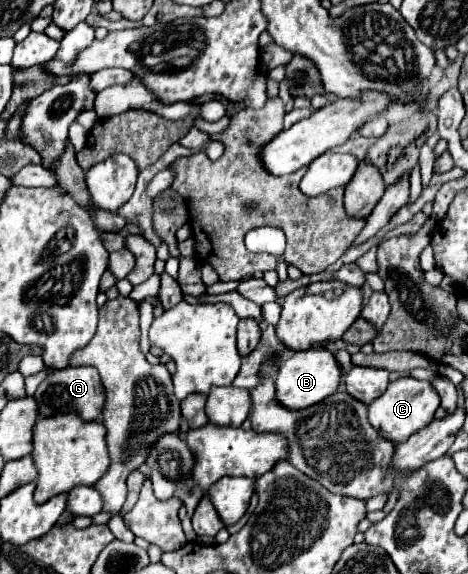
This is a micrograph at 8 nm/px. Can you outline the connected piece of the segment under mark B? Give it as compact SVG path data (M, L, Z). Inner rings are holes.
M325 346L293 352L291 358L281 362L281 368L277 372L277 380L275 380L277 400L287 408L307 408L311 404L317 404L339 388L341 374L343 374L343 368L339 366L335 354Z

